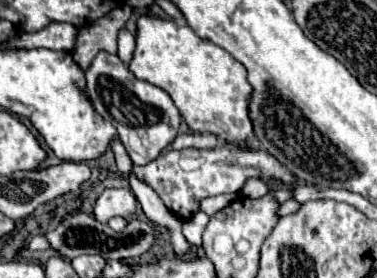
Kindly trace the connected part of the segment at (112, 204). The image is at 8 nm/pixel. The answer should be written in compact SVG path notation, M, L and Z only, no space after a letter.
M106 189L94 205L94 217L100 223L108 223L112 217L128 219L136 213L136 207L138 201L130 189Z

